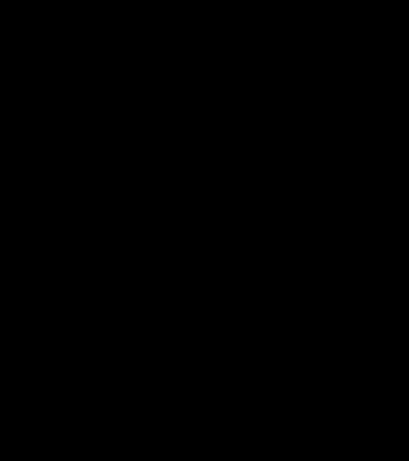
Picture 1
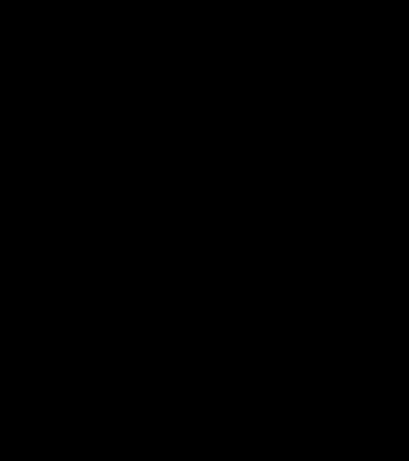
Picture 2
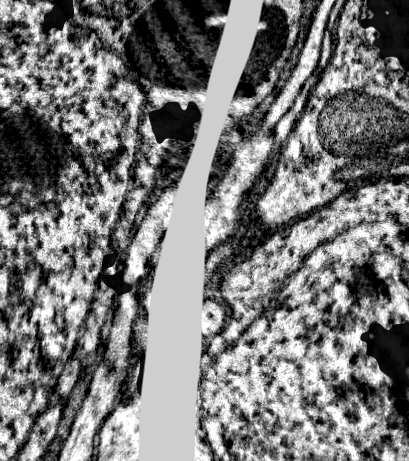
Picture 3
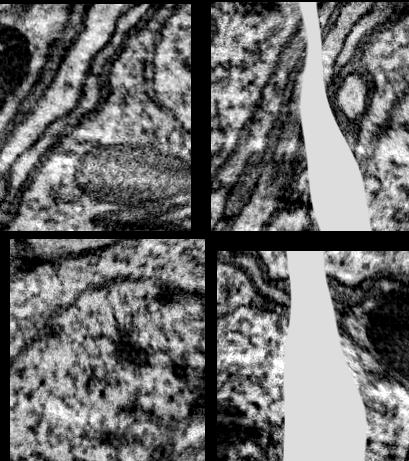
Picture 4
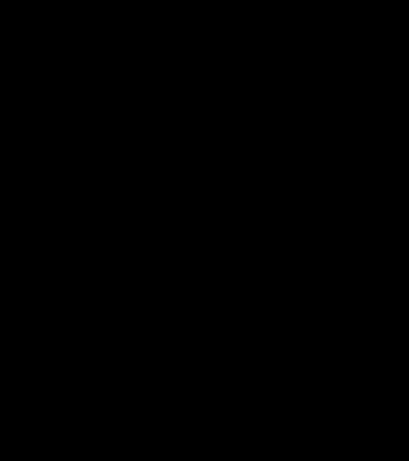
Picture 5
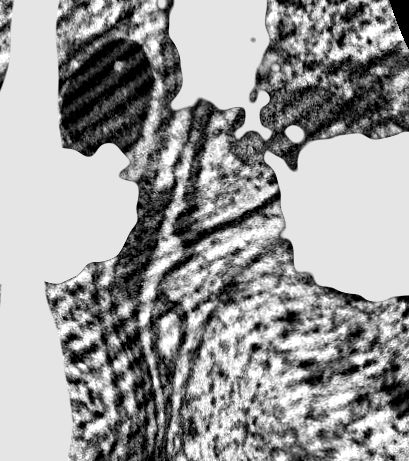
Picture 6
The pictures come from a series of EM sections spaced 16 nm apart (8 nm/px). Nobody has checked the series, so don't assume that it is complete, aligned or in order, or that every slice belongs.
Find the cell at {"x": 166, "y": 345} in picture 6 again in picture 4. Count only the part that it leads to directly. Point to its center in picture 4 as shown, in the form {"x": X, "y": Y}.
{"x": 352, "y": 99}

